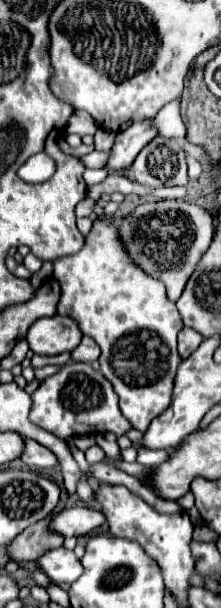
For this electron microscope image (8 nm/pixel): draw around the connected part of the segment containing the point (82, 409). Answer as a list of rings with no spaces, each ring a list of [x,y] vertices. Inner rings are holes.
[[[68,362],[54,376],[40,382],[38,390],[32,394],[30,420],[42,430],[52,432],[62,440],[70,440],[78,434],[104,434],[112,432],[124,436],[132,430],[130,422],[122,416],[118,408],[118,396],[114,394],[112,384],[90,364]]]

